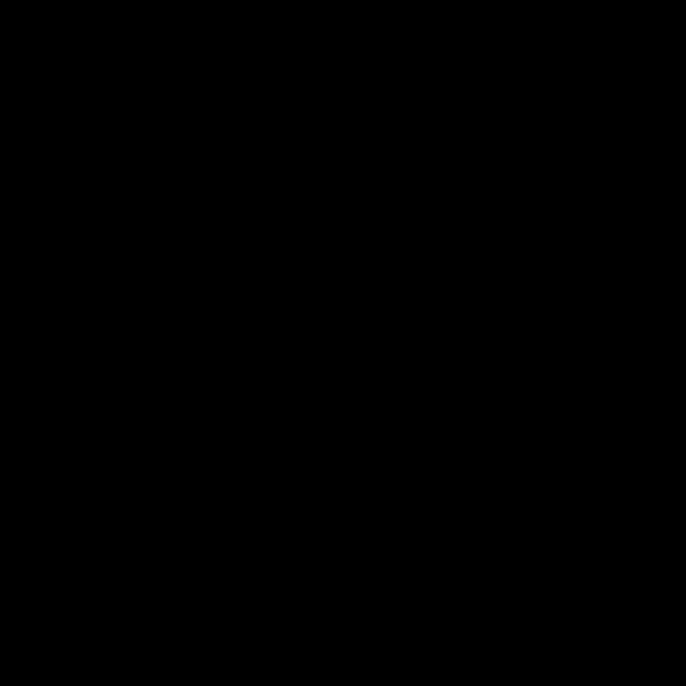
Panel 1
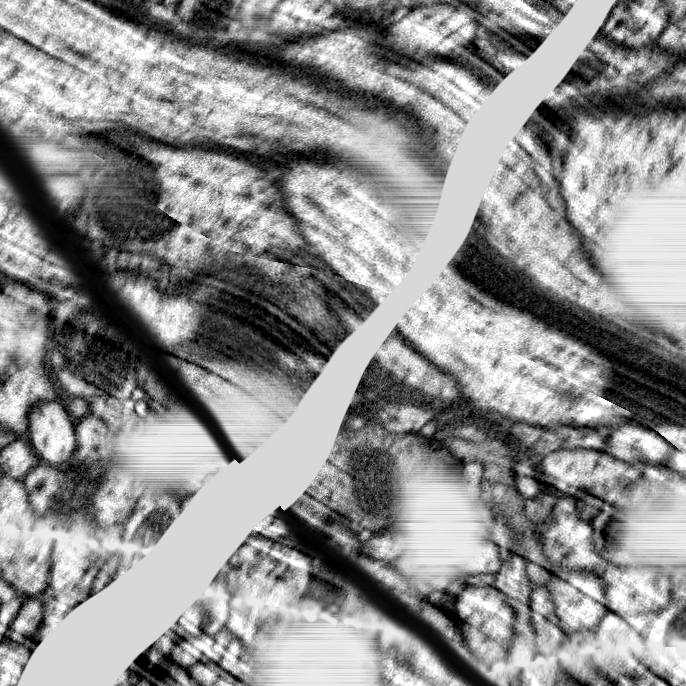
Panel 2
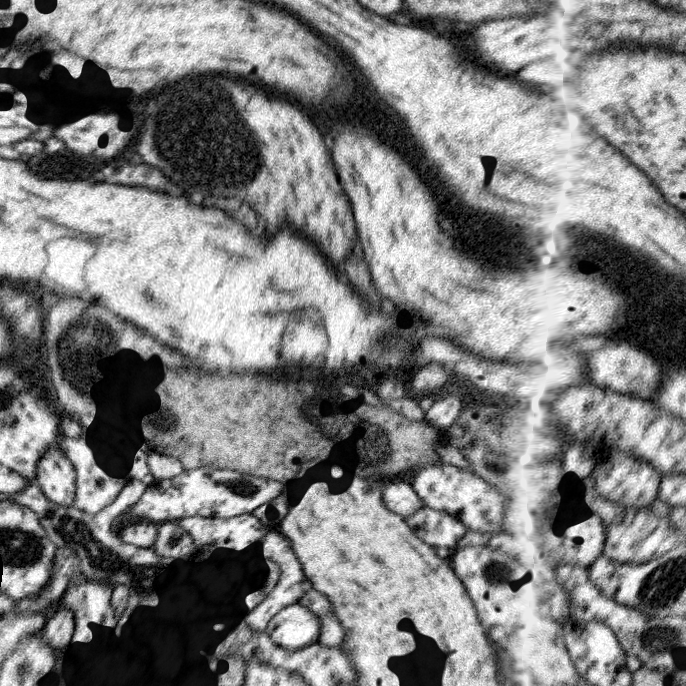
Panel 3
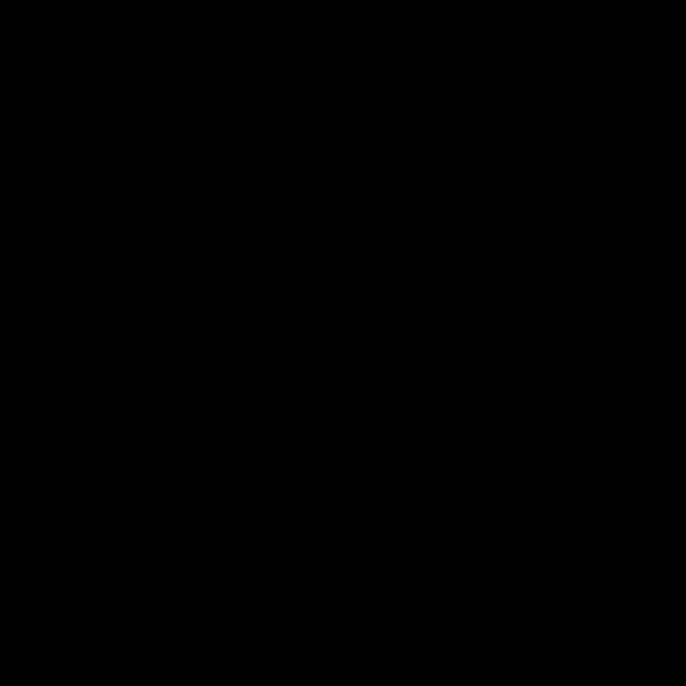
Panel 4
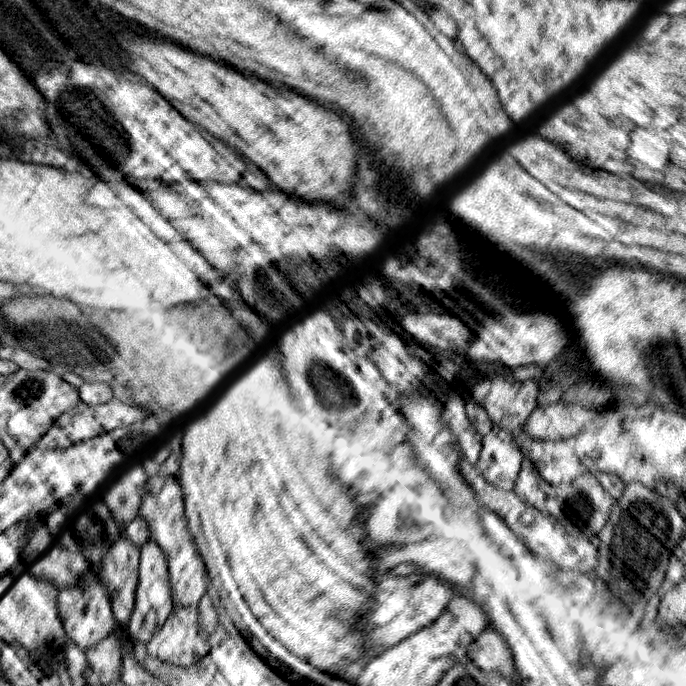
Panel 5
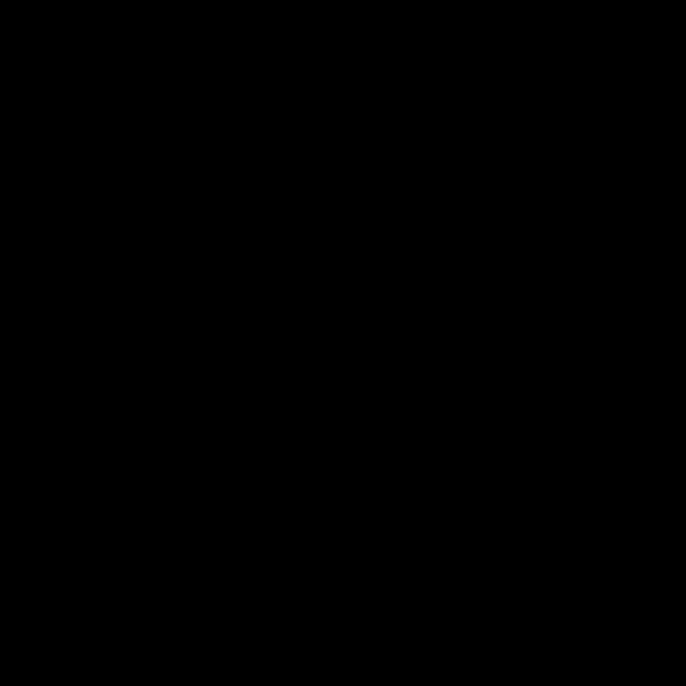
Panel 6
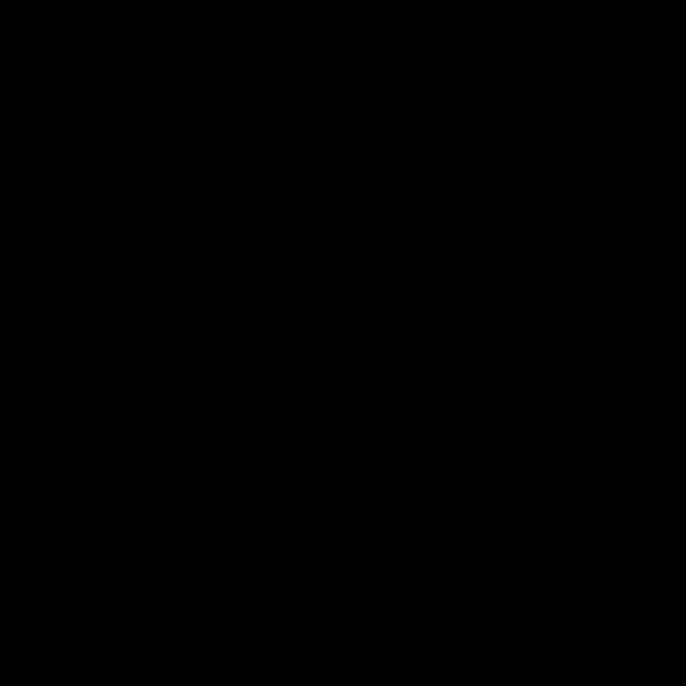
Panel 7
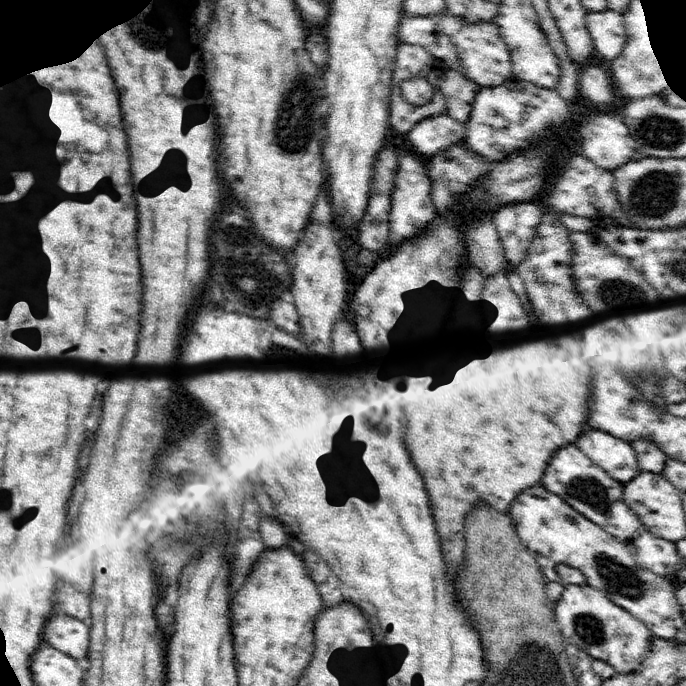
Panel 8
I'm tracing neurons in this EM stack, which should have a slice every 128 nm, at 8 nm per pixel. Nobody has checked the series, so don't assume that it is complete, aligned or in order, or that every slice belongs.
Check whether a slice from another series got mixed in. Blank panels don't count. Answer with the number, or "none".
none

